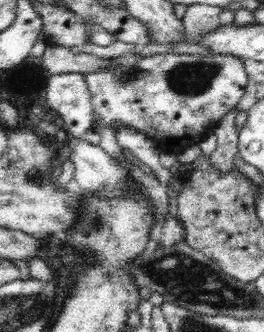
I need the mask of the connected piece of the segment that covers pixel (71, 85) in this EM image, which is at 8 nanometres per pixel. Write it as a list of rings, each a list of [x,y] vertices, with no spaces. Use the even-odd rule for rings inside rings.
[[[63,73],[49,76],[45,89],[40,89],[44,102],[62,118],[69,135],[82,137],[94,124],[91,92],[85,75]]]

